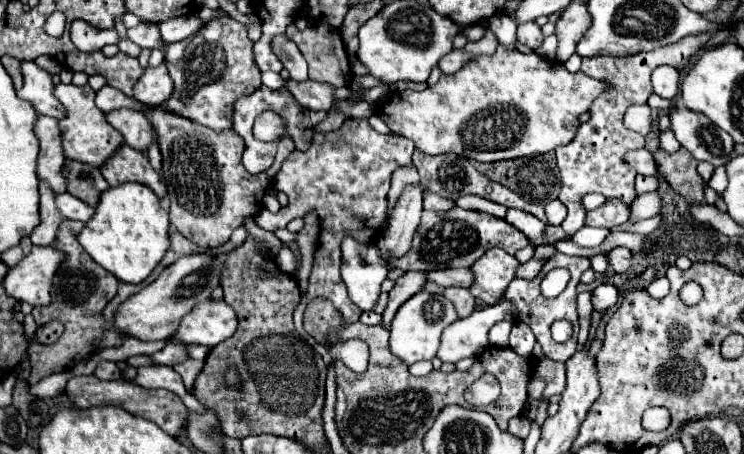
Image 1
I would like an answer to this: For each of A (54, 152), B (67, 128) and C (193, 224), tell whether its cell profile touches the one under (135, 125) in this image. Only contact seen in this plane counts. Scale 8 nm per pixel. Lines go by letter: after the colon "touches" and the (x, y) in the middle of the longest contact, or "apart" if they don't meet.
A: apart
B: touches (114, 127)
C: touches (152, 125)

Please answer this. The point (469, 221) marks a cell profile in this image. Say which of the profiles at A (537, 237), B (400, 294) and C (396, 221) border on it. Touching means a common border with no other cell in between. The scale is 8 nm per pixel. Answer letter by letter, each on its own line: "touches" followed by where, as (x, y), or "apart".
A: touches (518, 229)
B: touches (415, 270)
C: touches (411, 242)

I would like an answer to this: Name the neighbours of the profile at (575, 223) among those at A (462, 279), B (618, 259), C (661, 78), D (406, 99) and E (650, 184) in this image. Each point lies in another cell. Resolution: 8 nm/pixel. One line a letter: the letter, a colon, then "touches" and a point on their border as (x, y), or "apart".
A: apart
B: apart
C: touches (656, 68)
D: touches (598, 79)
E: touches (634, 184)

